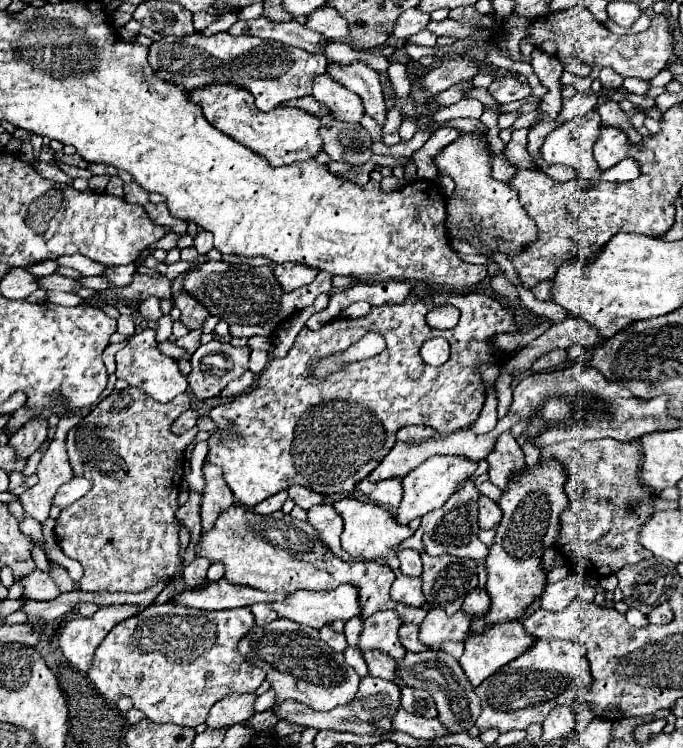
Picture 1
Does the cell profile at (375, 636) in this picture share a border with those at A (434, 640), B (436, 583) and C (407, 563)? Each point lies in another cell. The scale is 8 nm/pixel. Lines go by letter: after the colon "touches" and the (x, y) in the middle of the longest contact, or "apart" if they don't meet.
A: apart
B: apart
C: apart

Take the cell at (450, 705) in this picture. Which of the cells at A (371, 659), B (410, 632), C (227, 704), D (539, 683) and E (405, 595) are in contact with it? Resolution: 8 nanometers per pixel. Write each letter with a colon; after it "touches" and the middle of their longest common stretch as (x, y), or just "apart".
A: touches (395, 669)
B: touches (417, 651)
C: apart
D: touches (480, 704)
E: apart

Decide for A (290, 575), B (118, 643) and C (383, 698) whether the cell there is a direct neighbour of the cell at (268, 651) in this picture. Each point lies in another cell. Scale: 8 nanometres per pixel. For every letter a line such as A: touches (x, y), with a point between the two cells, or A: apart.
A: apart
B: touches (244, 658)
C: touches (320, 710)

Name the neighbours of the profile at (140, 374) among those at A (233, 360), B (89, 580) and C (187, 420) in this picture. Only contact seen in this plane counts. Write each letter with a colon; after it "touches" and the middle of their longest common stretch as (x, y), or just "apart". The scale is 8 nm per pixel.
A: touches (188, 383)
B: touches (153, 397)
C: apart

